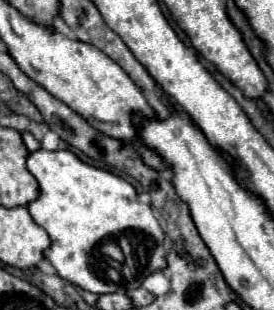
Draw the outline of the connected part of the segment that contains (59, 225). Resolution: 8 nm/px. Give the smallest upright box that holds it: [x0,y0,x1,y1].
[27,150,167,294]

